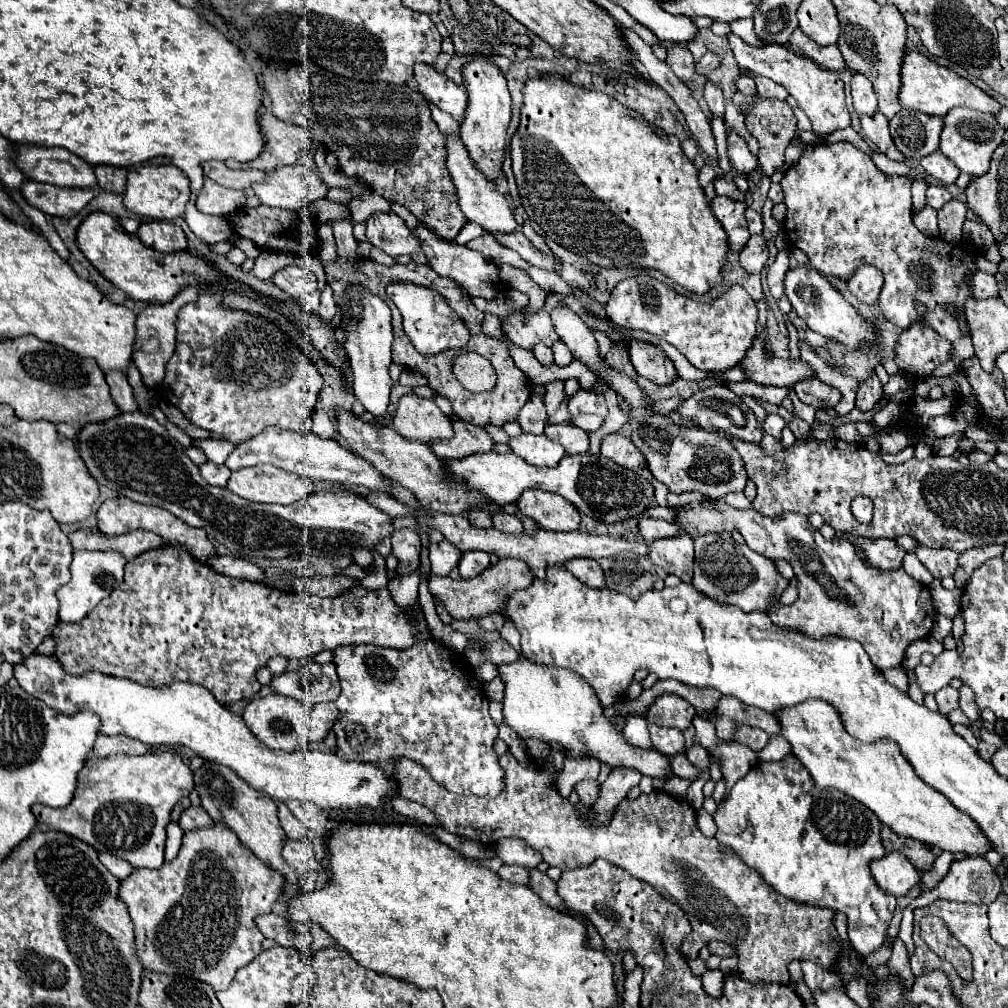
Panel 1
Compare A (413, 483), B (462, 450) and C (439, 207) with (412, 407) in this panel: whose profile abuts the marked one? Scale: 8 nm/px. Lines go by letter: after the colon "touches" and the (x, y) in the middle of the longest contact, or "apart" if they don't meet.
A: touches (406, 438)
B: touches (445, 438)
C: apart

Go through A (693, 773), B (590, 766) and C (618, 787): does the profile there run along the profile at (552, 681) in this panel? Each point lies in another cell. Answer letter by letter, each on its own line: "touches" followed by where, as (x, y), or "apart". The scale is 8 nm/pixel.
A: touches (671, 766)
B: touches (584, 756)
C: touches (631, 768)

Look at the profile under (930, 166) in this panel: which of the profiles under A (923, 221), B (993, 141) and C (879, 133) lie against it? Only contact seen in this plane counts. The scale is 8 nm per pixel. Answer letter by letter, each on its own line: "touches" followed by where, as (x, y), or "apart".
A: apart
B: touches (950, 160)
C: apart

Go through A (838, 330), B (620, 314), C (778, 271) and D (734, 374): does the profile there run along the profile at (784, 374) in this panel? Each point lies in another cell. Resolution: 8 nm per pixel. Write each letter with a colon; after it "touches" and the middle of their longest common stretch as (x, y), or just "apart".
A: apart
B: touches (747, 349)
C: apart
D: touches (743, 371)

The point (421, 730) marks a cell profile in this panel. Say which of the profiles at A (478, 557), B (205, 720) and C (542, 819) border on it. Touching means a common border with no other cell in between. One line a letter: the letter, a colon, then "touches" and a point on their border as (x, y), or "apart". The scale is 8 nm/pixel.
A: apart
B: touches (353, 759)
C: touches (446, 788)

